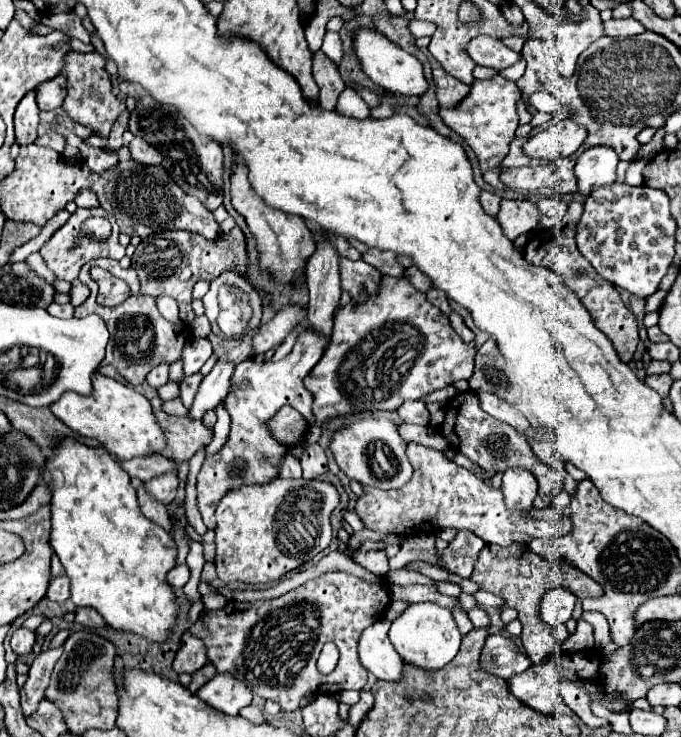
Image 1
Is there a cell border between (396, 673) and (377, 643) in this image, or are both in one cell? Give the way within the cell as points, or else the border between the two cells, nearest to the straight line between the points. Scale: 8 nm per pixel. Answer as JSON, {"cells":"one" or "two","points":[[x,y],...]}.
{"cells":"one","points":[[379,661]]}

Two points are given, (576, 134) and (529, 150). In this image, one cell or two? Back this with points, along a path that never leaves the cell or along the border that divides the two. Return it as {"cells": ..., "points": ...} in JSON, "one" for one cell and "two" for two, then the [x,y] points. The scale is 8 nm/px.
{"cells":"one","points":[[531,148]]}

